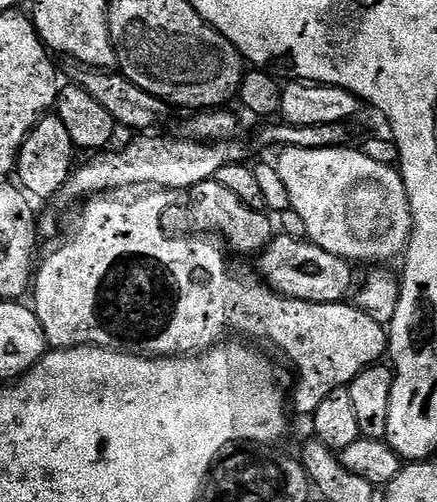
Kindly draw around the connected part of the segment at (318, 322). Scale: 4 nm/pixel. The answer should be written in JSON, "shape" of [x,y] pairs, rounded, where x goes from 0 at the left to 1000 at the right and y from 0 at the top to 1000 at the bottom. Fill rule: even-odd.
{"shape":[[[352,375],[341,382],[309,386],[316,386],[309,394],[288,394],[297,390],[272,390],[268,384],[245,382],[195,396],[185,404],[188,420],[153,446],[151,468],[144,470],[142,484],[98,522],[94,516],[73,556],[73,596],[78,594],[73,616],[82,622],[82,629],[101,653],[108,683],[121,695],[153,697],[167,689],[227,689],[240,697],[277,697],[281,705],[316,705],[325,713],[403,713],[442,709],[455,701],[483,697],[485,691],[529,669],[551,669],[556,675],[579,677],[590,685],[620,681],[673,727],[673,737],[682,743],[682,763],[673,769],[673,785],[668,777],[668,809],[670,815],[675,809],[686,823],[700,825],[700,829],[719,827],[723,813],[732,813],[741,789],[753,789],[764,777],[799,771],[801,761],[815,757],[815,749],[824,749],[824,741],[833,741],[844,729],[867,727],[886,711],[886,651],[876,643],[851,637],[851,629],[842,622],[822,618],[817,610],[792,602],[714,606],[696,598],[668,598],[620,578],[606,560],[593,558],[588,552],[554,556],[549,548],[526,540],[526,522],[517,516],[519,500],[487,472],[387,474],[380,468],[380,458],[371,452],[371,424],[389,410],[391,388],[382,380]]]}

